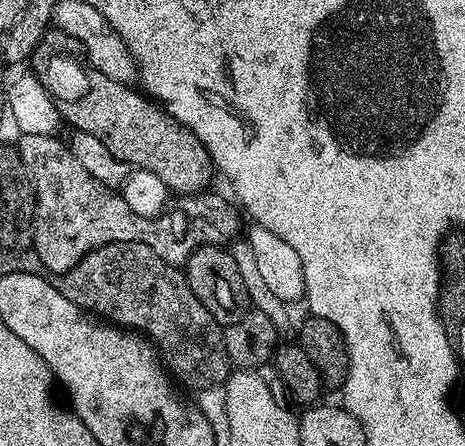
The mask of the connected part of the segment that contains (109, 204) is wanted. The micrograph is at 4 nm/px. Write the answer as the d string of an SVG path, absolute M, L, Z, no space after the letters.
M28 134L27 136L19 135L17 139L17 152L23 160L31 183L34 184L33 247L38 256L39 265L43 269L46 267L47 273L63 274L75 267L82 256L108 243L144 243L145 246L150 246L164 262L182 266L194 253L194 249L205 244L226 246L239 235L238 227L241 226L243 220L239 209L233 203L230 205L228 201L221 200L218 196L209 196L211 194L209 191L179 195L175 199L178 201L175 204L173 201L158 216L141 216L132 211L128 202L124 202L122 195L115 189L96 182L96 178L92 178L92 174L88 174L88 170L84 170L84 166L76 162L69 147L63 141L62 144L58 141L57 135Z

